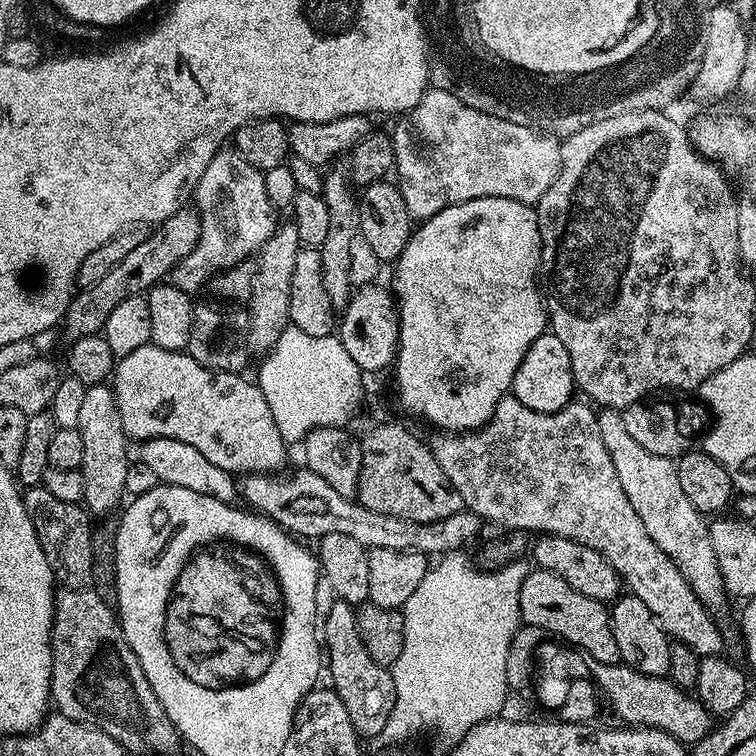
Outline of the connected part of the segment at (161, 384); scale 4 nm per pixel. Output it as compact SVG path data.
M154 343L142 346L134 350L134 354L119 357L114 373L114 391L124 432L132 442L163 436L178 438L178 442L195 446L205 458L214 462L214 466L222 466L222 470L233 474L279 473L285 467L289 445L274 422L274 414L270 414L270 406L266 406L259 383L252 381L251 384L244 378L235 372L211 372L206 366L194 362L187 351L162 350Z

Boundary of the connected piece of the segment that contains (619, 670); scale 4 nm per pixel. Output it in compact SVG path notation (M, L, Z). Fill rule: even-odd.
M627 664L599 665L600 688L617 716L628 726L661 728L685 746L697 744L714 727L714 716L707 703L691 691L680 688L668 678L642 674Z

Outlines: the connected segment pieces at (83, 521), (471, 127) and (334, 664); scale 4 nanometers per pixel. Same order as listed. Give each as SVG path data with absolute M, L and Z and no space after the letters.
M28 486L22 492L26 514L38 534L38 542L52 567L53 577L65 589L88 588L92 582L92 534L93 521L80 504L61 502L55 494L50 494L43 486Z
M442 92L432 93L397 120L400 121L396 129L390 132L396 155L394 176L406 202L406 210L416 222L429 220L450 206L458 206L474 198L514 198L535 206L540 203L542 194L550 190L560 169L561 141L555 135L531 128L528 124L482 114L482 110L474 110L458 102L458 98L452 99Z
M333 599L328 608L328 617L322 620L322 642L326 647L326 672L332 675L331 687L335 688L338 698L342 698L342 706L346 706L346 714L350 714L350 722L354 722L354 730L361 738L375 738L382 734L394 709L395 688L391 671L385 665L374 662L370 658L370 650L362 642L362 634L358 634L356 610L345 600Z

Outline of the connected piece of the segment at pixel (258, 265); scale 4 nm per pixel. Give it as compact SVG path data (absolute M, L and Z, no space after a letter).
M281 223L276 233L264 243L254 264L254 286L248 318L248 347L253 353L271 352L278 338L282 338L282 334L290 327L290 282L294 278L294 258L298 258L302 245L295 223L287 223Z

